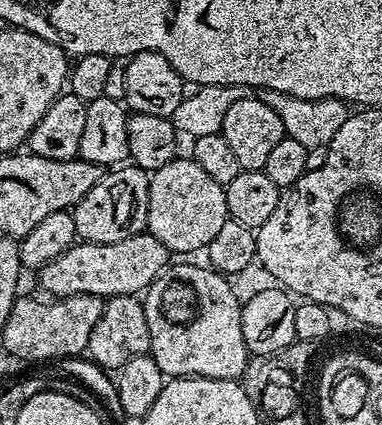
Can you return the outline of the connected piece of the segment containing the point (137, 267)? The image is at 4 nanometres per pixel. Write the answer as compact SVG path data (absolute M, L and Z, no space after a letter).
M149 232L128 236L128 240L112 244L79 241L68 247L60 256L56 256L56 260L52 260L37 271L36 278L47 290L45 293L54 298L67 298L77 294L91 294L103 300L121 294L138 296L157 280L163 270L167 269L171 261L169 258L172 258L171 251Z

